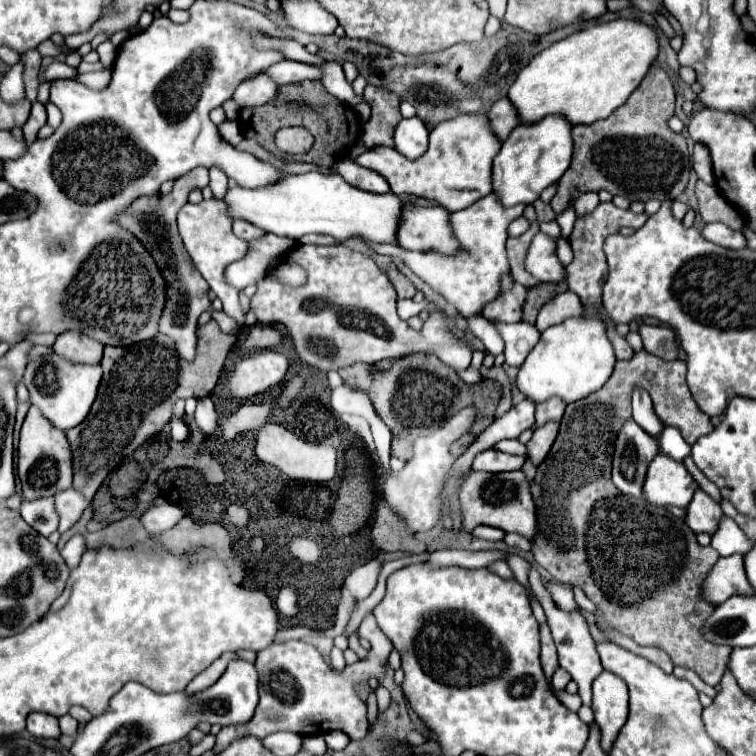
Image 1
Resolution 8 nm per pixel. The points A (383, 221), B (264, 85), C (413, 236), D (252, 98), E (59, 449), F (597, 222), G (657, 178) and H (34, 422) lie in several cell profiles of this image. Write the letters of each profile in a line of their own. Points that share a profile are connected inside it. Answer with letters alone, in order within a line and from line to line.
A
B D
C
E H
F
G

